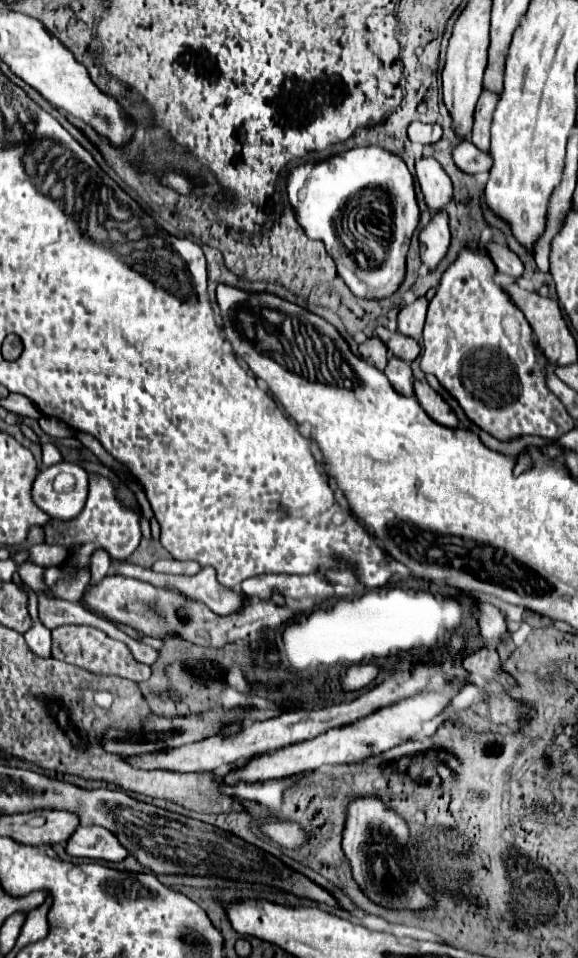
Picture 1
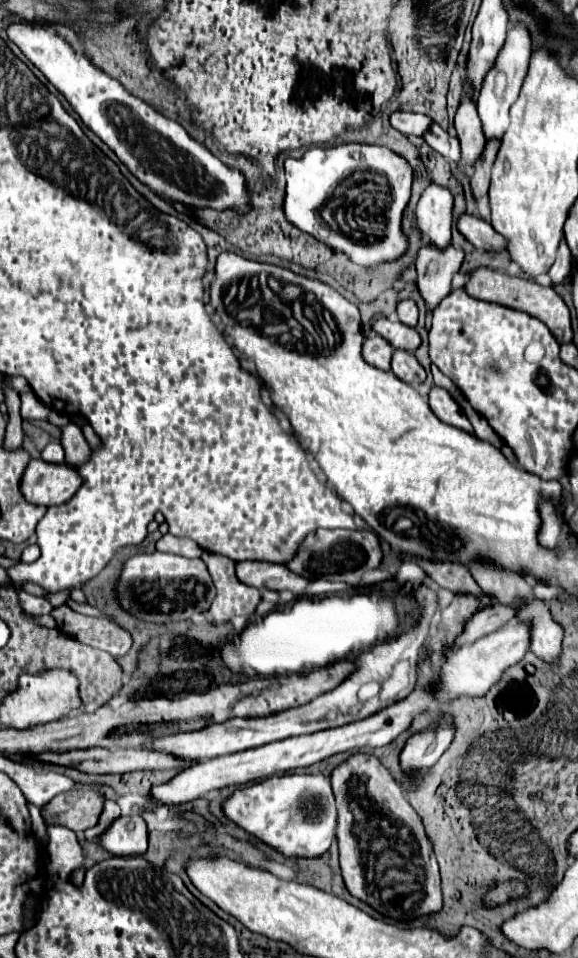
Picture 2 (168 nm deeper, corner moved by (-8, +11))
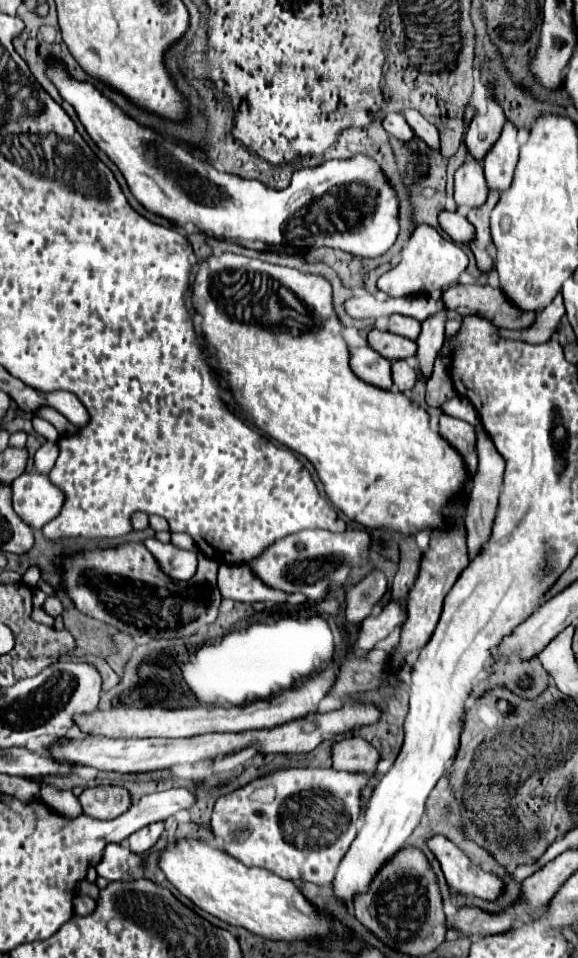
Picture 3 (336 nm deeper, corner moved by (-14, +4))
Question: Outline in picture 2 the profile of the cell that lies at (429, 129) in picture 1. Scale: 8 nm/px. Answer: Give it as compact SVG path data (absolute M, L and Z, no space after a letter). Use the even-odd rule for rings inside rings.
M396 111L390 117L394 129L404 135L424 135L432 127L432 119L424 113L410 113L410 111Z

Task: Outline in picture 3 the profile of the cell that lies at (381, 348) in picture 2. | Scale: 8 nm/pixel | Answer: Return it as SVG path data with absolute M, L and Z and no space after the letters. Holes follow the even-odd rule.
M366 342L348 344L350 350L350 368L366 384L372 384L382 390L392 388L390 380L390 362L376 354Z

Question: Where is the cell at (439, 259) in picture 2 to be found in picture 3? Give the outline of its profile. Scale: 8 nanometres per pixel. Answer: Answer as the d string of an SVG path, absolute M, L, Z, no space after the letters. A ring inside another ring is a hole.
M440 308L438 314L434 314L432 318L428 318L422 324L422 332L416 340L416 360L418 360L418 374L422 376L422 380L428 380L436 362L436 356L442 348L442 340L444 340L444 322L446 322L448 312L444 308Z

